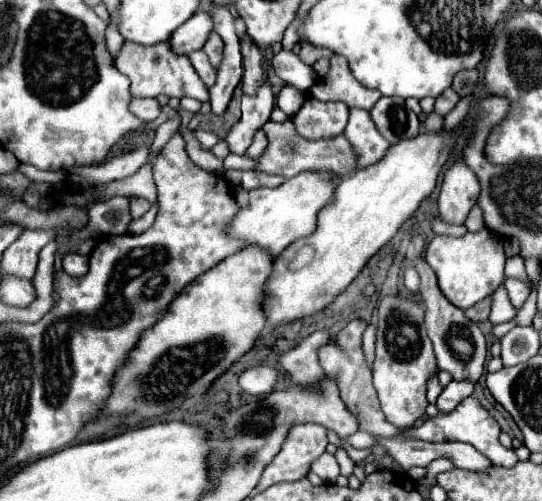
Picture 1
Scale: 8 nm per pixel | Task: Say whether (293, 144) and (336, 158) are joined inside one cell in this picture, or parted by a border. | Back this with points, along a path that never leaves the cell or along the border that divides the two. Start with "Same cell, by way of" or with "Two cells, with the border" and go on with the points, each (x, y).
Same cell, by way of (316, 150)

